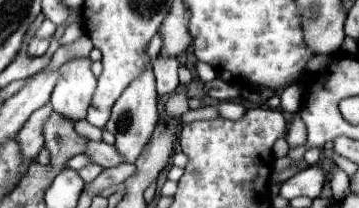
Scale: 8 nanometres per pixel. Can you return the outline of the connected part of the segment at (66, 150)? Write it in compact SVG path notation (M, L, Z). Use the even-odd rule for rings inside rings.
M55 111L45 121L43 135L45 135L45 145L51 153L51 163L57 167L67 163L73 155L83 153L87 145L87 137L75 133L73 121L61 117Z

